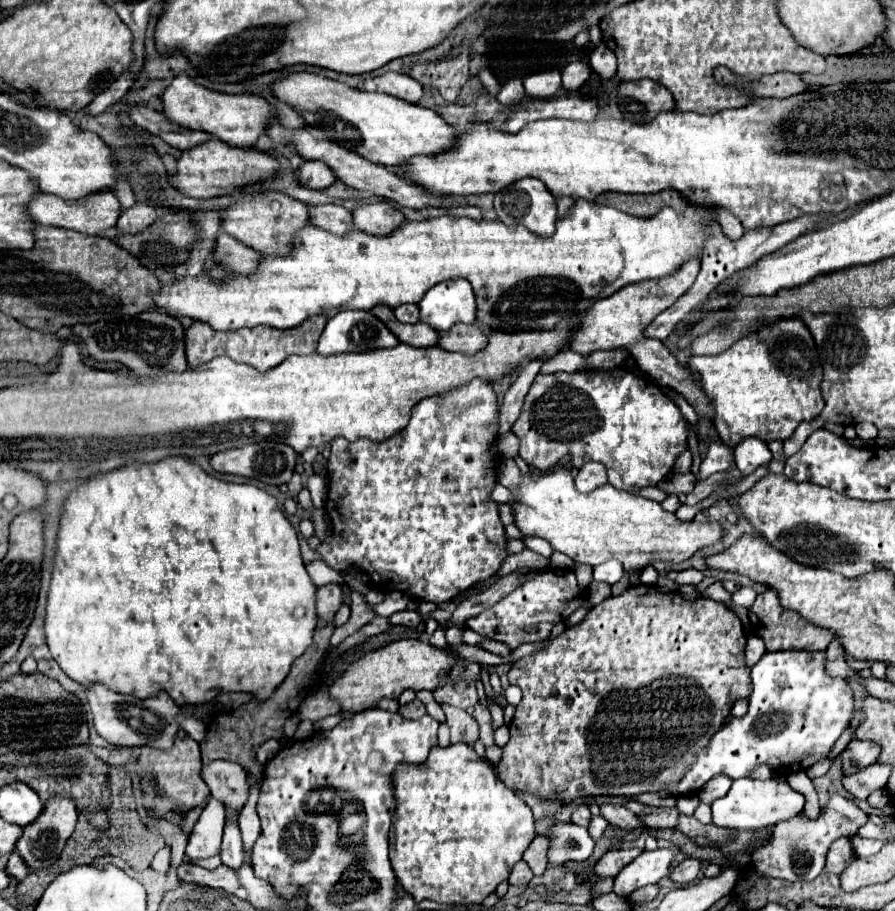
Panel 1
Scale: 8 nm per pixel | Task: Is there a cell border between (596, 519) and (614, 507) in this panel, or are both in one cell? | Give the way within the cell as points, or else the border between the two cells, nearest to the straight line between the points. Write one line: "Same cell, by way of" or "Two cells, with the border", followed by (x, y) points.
Same cell, by way of (602, 508)

